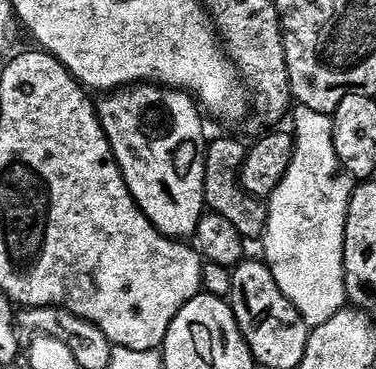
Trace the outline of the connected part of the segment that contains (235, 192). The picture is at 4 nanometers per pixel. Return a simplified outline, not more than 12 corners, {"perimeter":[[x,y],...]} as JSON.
{"perimeter":[[206,143],[203,201],[244,240],[262,239],[267,208],[243,190],[247,146]]}

